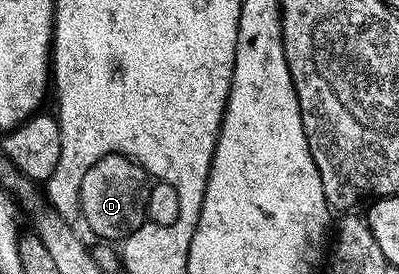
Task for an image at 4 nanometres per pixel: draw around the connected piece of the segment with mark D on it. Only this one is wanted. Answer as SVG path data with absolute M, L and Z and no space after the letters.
M104 155L88 168L78 192L81 218L88 228L103 242L122 239L128 230L138 227L144 219L144 200L149 186L149 176L141 165L128 156Z

